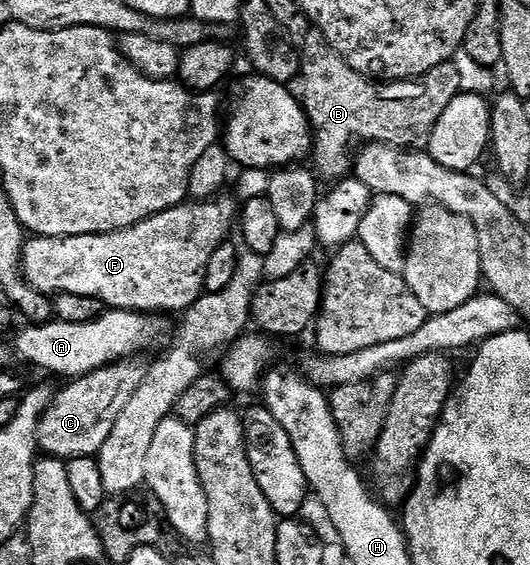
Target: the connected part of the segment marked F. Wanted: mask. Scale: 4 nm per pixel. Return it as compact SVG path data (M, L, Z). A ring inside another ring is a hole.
M219 197L217 200L187 200L180 206L173 206L164 212L160 212L156 216L152 216L148 220L144 220L140 224L136 224L132 228L124 228L117 230L111 234L85 234L84 236L68 236L67 238L40 238L31 237L27 241L26 247L22 249L22 274L26 277L26 283L34 290L39 290L41 294L53 296L55 294L71 294L72 296L92 296L96 300L100 300L103 307L111 310L136 310L143 313L161 312L163 315L171 316L177 312L185 312L190 306L196 304L206 289L206 269L208 268L208 260L212 260L212 252L216 252L216 248L227 241L231 235L231 231L235 229L236 219L240 214L240 206L233 197Z

